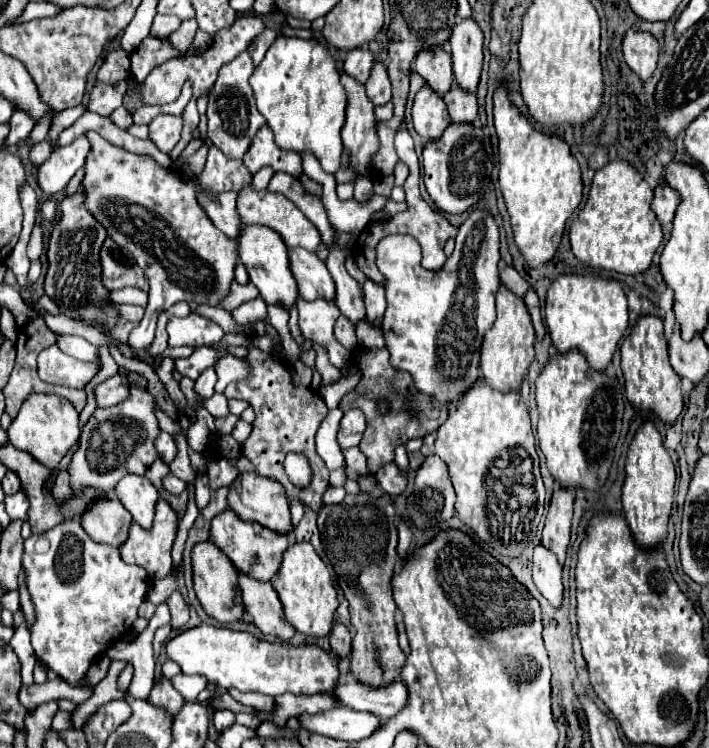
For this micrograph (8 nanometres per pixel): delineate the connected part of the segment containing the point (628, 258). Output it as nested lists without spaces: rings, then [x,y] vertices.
[[[610,161],[594,175],[584,209],[570,223],[570,245],[576,259],[590,267],[616,271],[622,275],[646,273],[664,231],[650,207],[652,189],[640,173],[626,161]]]

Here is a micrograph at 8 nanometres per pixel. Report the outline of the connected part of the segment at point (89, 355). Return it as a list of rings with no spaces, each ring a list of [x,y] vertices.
[[[60,335],[60,341],[56,345],[70,357],[76,357],[76,359],[82,359],[82,361],[94,361],[94,363],[100,361],[98,347],[90,345],[88,341],[80,339],[76,335]]]

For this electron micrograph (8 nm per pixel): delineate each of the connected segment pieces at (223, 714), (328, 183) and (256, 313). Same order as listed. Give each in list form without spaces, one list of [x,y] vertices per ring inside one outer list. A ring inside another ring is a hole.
[[[220,709],[220,711],[216,711],[216,713],[212,715],[212,723],[214,723],[214,727],[216,727],[218,731],[224,731],[224,729],[228,729],[228,727],[232,727],[232,725],[236,723],[236,715],[234,715],[232,711]]]
[[[304,155],[304,173],[314,179],[316,183],[322,185],[322,205],[324,205],[324,211],[328,215],[328,221],[332,223],[334,229],[338,231],[346,231],[346,233],[360,233],[374,211],[382,209],[390,197],[384,197],[384,195],[374,195],[366,205],[360,205],[356,203],[354,199],[350,201],[340,201],[336,197],[336,191],[334,191],[334,175],[328,175],[324,173],[324,169],[320,167],[320,163],[316,163],[316,159],[312,159],[310,155]]]
[[[260,297],[250,303],[244,303],[236,311],[232,311],[232,319],[236,321],[238,327],[244,327],[244,325],[248,325],[256,319],[262,319],[262,317],[266,317],[266,303]]]

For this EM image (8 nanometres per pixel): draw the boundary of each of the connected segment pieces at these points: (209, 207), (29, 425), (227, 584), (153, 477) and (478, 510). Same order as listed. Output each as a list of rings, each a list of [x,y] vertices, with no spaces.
[[[236,191],[224,193],[224,195],[204,195],[204,209],[208,211],[208,217],[216,227],[226,233],[230,239],[238,239],[238,235],[244,229],[244,223],[240,221],[240,215],[236,213]]]
[[[32,393],[20,407],[20,413],[8,427],[8,437],[10,443],[20,449],[30,453],[36,461],[44,463],[46,467],[54,469],[64,453],[76,443],[80,437],[78,429],[78,411],[72,407],[68,399],[60,399],[60,395],[48,395],[48,393]]]
[[[210,541],[196,543],[192,549],[192,575],[194,575],[192,579],[194,579],[196,597],[200,599],[204,611],[210,617],[222,623],[242,619],[244,607],[236,595],[236,567],[232,567],[232,561],[220,551],[220,547],[212,545]]]
[[[158,457],[154,463],[152,463],[152,467],[144,473],[144,477],[148,479],[148,481],[152,481],[152,485],[156,487],[156,489],[160,489],[162,485],[160,485],[160,479],[164,477],[164,475],[168,475],[170,473],[170,469],[168,469],[168,465]]]
[[[482,379],[474,383],[474,387],[464,393],[464,399],[460,399],[456,407],[450,407],[446,423],[438,429],[434,451],[448,465],[458,495],[456,515],[472,529],[480,543],[488,543],[488,515],[484,515],[484,503],[488,503],[488,475],[492,475],[492,467],[504,459],[504,451],[524,451],[528,459],[538,459],[528,407],[522,403],[520,393],[494,391]]]

